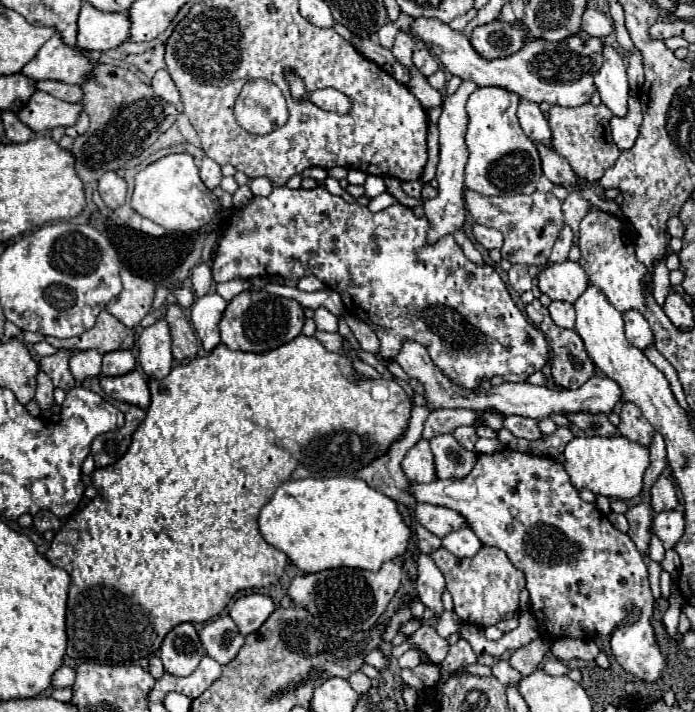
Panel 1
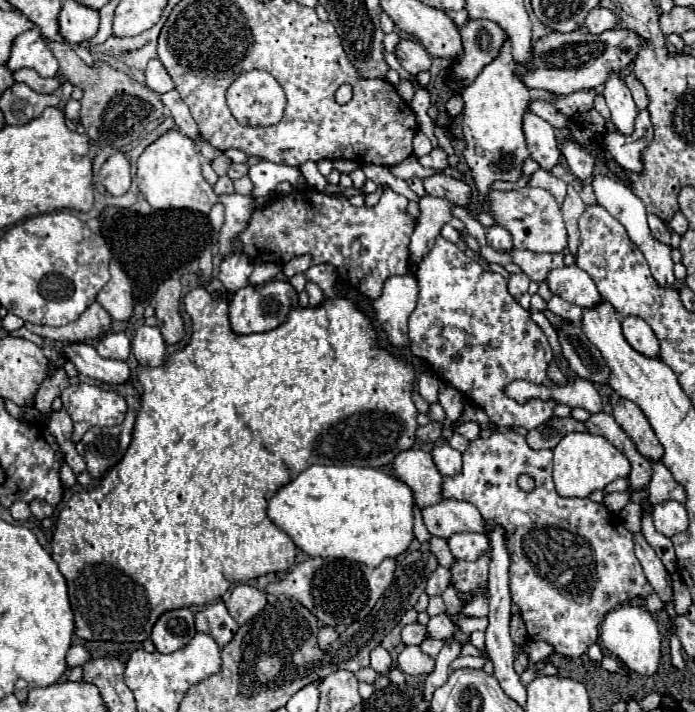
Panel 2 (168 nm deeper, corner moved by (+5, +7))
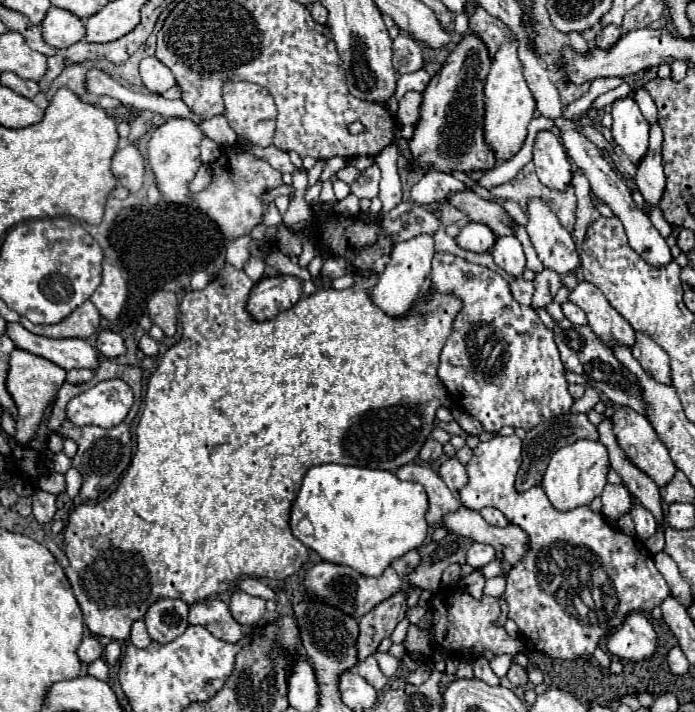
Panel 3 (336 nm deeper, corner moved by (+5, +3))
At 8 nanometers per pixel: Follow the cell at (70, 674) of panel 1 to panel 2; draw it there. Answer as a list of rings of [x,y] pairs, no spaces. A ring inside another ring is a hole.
[[[74,645],[74,647],[70,647],[70,651],[68,651],[68,655],[66,655],[66,665],[68,665],[68,669],[72,669],[72,667],[82,665],[82,663],[88,661],[88,659],[90,659],[88,649],[82,647],[82,645]]]

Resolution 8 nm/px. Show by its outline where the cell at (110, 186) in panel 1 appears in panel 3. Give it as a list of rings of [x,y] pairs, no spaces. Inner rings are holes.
[[[126,143],[124,147],[120,147],[112,159],[112,171],[118,179],[118,183],[126,189],[130,189],[130,193],[140,191],[142,181],[144,181],[144,157],[138,151],[136,143]]]

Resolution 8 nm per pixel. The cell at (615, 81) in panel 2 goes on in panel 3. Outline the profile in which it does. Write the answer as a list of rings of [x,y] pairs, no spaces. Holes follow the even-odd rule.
[[[632,97],[614,101],[612,117],[614,117],[614,123],[612,123],[614,143],[622,147],[622,151],[634,165],[638,165],[648,149],[650,123],[642,117]]]

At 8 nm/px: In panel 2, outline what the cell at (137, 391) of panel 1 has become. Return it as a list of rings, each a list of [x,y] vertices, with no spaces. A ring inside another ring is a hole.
[[[72,343],[72,345],[62,347],[62,351],[82,375],[88,375],[96,381],[110,383],[110,385],[120,385],[120,383],[130,381],[130,367],[126,361],[104,359],[88,343]]]

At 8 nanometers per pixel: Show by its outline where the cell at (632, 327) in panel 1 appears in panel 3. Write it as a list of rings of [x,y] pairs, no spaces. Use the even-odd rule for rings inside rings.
[[[636,333],[636,343],[632,347],[632,355],[642,365],[642,369],[646,373],[650,373],[650,377],[654,377],[654,381],[664,383],[664,385],[672,385],[670,357],[648,335]]]

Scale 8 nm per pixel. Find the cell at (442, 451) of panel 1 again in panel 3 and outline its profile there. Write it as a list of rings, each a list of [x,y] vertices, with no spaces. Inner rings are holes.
[[[446,459],[440,467],[440,477],[452,491],[460,491],[468,481],[466,469],[458,459]]]

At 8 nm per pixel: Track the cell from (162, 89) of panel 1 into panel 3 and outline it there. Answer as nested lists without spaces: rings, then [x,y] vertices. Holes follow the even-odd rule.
[[[146,57],[140,61],[140,77],[146,89],[152,93],[164,93],[172,85],[176,85],[176,79],[170,73],[170,69],[164,63],[160,63],[156,57]]]

